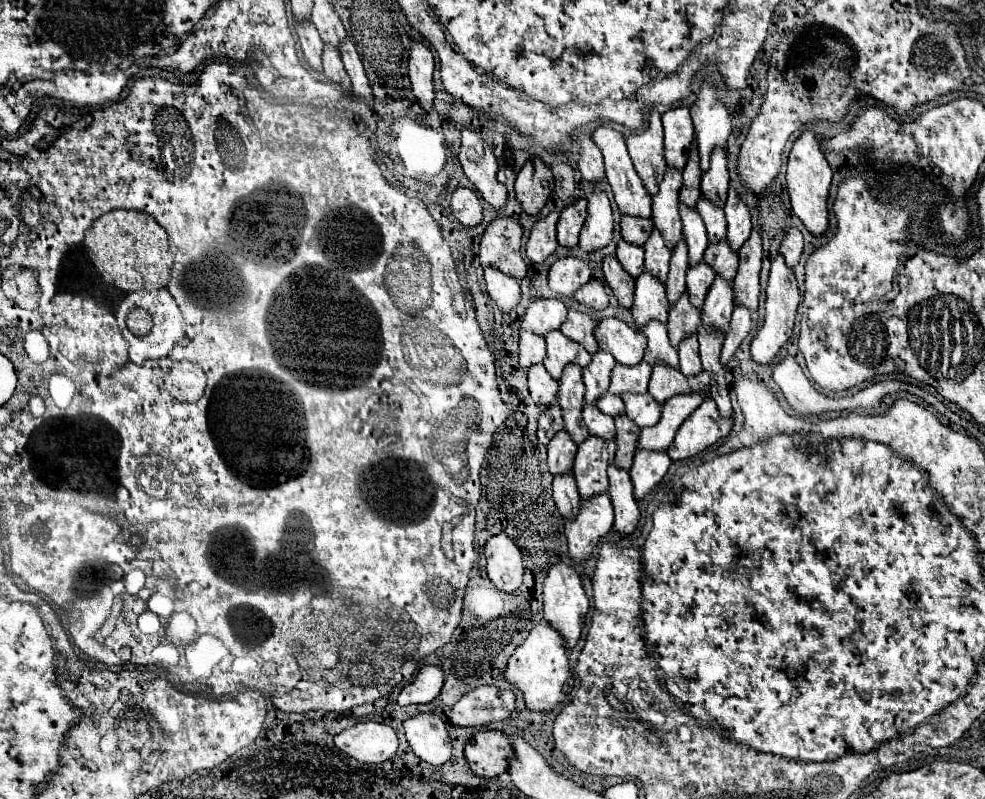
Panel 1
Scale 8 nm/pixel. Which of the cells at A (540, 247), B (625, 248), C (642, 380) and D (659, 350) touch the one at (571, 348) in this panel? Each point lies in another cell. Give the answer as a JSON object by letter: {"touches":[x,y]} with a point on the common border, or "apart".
{"A":"apart","B":"apart","C":"apart","D":"apart"}

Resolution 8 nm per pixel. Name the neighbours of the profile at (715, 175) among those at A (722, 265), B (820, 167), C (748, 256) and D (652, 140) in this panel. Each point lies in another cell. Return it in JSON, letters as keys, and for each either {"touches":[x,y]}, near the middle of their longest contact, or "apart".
{"A":"apart","B":"apart","C":"apart","D":"apart"}

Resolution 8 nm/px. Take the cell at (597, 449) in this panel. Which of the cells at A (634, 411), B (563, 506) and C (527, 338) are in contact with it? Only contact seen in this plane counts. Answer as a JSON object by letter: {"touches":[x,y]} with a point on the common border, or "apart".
{"A":"apart","B":{"touches":[576,484]},"C":"apart"}

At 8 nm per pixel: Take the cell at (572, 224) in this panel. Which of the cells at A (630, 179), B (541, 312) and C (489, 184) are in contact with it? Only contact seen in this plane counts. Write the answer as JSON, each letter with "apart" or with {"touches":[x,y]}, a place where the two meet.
{"A":"apart","B":"apart","C":"apart"}

